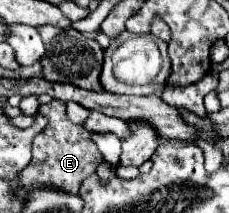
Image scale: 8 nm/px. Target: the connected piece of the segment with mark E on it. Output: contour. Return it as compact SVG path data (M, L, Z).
M52 99L46 105L40 105L38 115L48 119L48 125L42 133L36 135L34 147L32 147L32 161L28 167L20 173L20 181L26 187L34 185L56 185L60 189L66 189L70 193L78 193L80 183L90 177L98 169L98 165L104 163L102 153L98 153L98 147L90 141L90 133L82 125L74 125L64 111L64 103L58 99Z

